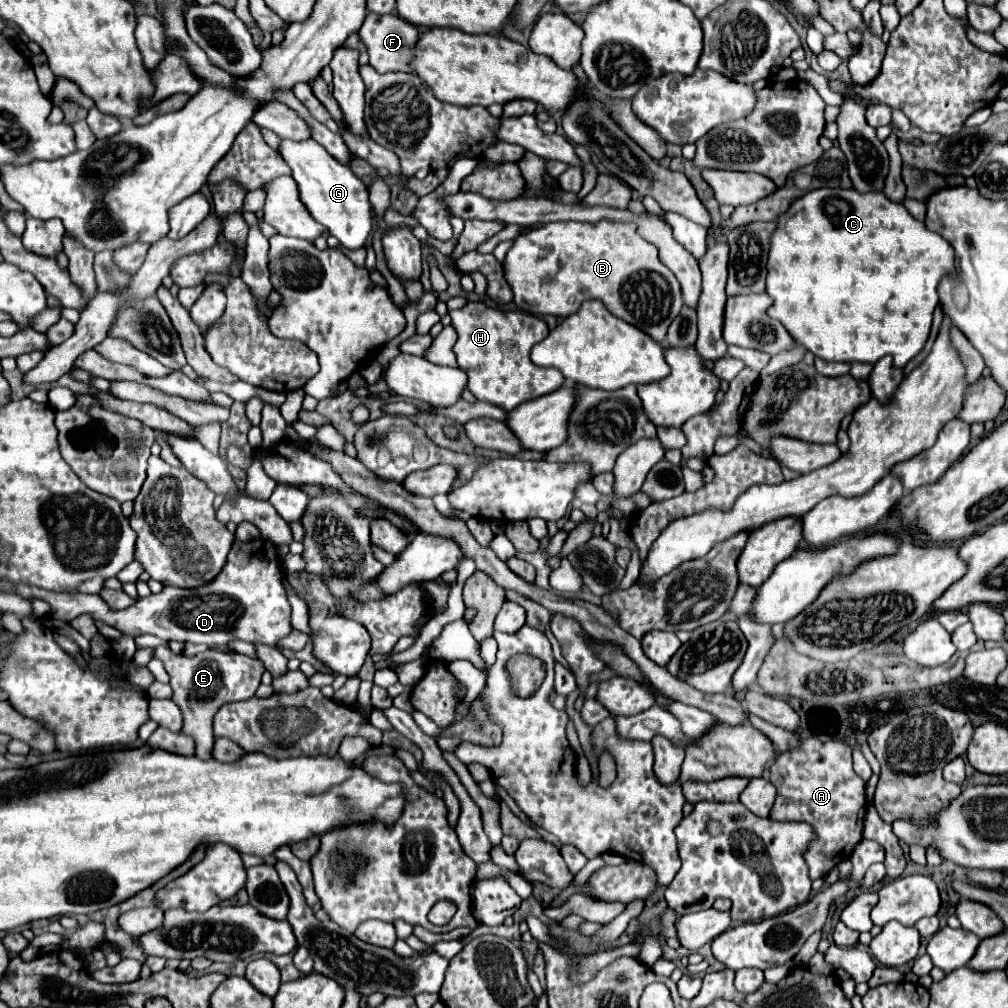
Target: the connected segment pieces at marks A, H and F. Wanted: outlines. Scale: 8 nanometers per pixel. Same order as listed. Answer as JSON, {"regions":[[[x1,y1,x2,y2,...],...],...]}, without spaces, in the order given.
{"regions":[[[810,737,804,741,804,747,782,753,770,765,768,779,778,791,770,817,776,821,806,821,816,829,818,841,810,843,804,857,810,867,812,881,826,877,826,873,840,861,848,859,854,847,862,841,866,797,864,781,852,769,850,745,836,739,820,741]],[[470,301,458,311,448,311,448,315,458,333,452,351,458,365,468,371,468,389,478,401,510,411,520,403,548,395,564,385,564,375,560,371,538,367,530,361,532,345,550,333,542,319,520,311,494,309,480,301]],[[368,13,364,19,364,25,358,31,360,41,366,45,366,51,370,55,370,65,378,71,378,73,392,73,392,71,404,71,404,73,412,73,412,59,414,59,414,51,416,51,416,43,418,43,418,27,412,23,406,23,404,19,400,19,398,15,378,15,378,13]]]}

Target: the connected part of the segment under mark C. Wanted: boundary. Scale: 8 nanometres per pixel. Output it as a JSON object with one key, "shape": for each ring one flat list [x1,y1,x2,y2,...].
{"shape":[[814,189,802,199,796,199,792,207,780,215,778,219,778,229,774,231,774,245,770,247,768,255,768,279,766,279,766,293,774,299,774,305,768,309,768,315,772,319,778,319,788,333,808,351,812,351,816,357,822,357,826,361,842,361,842,363,870,363,874,365,878,359,884,355,892,355,892,365,902,369,914,355,920,353,924,347,928,335,930,335,930,325,932,325,932,313,938,305,938,283,946,275,954,275,954,251,952,245,938,233,930,231,922,221,914,219,904,203,890,201,882,191,872,191,872,193,858,193,856,189]]}

